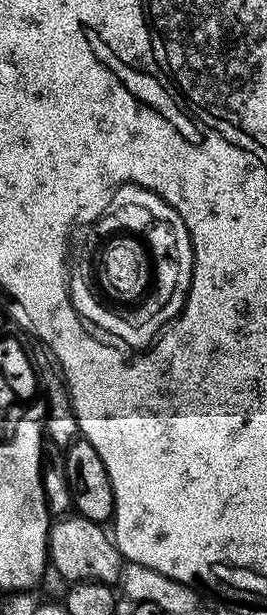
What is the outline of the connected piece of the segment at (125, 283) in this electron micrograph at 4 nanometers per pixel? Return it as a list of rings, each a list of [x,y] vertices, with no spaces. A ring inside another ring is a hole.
[[[93,225],[89,227],[89,233],[83,238],[83,243],[88,245],[91,251],[90,257],[83,259],[80,269],[74,273],[80,276],[94,296],[96,304],[108,314],[108,318],[122,318],[124,322],[130,322],[134,314],[134,306],[144,296],[150,280],[152,270],[152,252],[148,246],[148,240],[138,234],[136,228],[110,228],[100,230]],[[98,300],[110,300],[110,302],[98,302]]]

